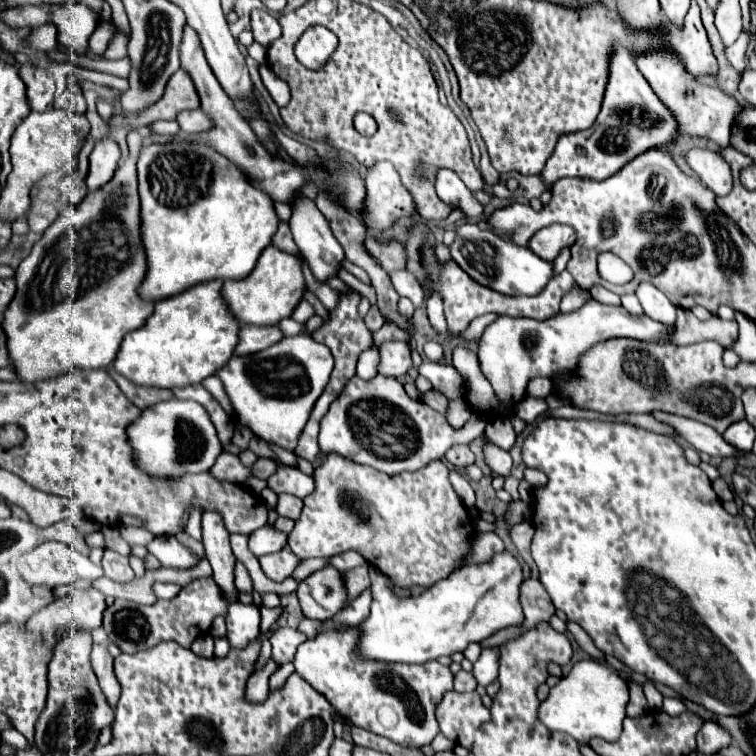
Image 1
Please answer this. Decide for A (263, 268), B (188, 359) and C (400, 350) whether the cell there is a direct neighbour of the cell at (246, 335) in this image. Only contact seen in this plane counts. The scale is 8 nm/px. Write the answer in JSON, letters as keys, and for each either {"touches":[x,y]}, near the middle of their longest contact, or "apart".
{"A":{"touches":[261,326]},"B":{"touches":[236,340]},"C":"apart"}

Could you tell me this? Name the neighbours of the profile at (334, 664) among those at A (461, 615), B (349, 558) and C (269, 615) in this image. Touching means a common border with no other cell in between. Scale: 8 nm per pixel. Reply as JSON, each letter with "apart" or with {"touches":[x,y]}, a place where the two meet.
{"A":{"touches":[385,661]},"B":"apart","C":"apart"}

